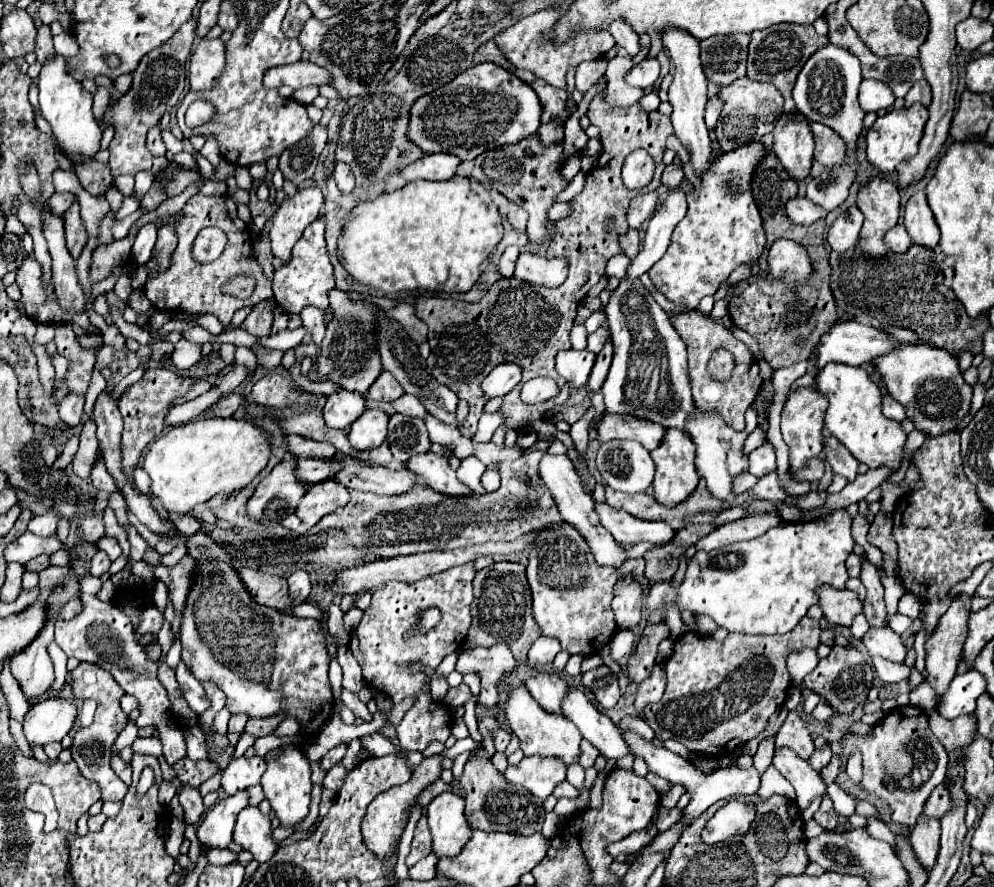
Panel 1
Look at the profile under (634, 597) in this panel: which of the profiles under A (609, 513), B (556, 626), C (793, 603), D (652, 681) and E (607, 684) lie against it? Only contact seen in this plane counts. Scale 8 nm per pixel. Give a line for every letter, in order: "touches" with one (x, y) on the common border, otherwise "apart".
A: apart
B: touches (613, 594)
C: touches (644, 601)
D: apart
E: apart

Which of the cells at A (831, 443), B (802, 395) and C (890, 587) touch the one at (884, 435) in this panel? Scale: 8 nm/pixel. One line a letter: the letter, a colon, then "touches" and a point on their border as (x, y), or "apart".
A: touches (845, 447)
B: touches (827, 402)
C: apart

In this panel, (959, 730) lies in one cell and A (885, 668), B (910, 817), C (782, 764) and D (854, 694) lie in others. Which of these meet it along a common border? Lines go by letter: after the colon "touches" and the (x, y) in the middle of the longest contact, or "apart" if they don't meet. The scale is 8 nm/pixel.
A: apart
B: touches (937, 738)
C: apart
D: apart

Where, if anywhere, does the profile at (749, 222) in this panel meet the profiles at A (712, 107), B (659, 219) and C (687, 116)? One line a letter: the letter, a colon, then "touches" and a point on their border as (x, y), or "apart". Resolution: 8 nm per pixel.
A: apart
B: touches (671, 234)
C: touches (708, 165)

